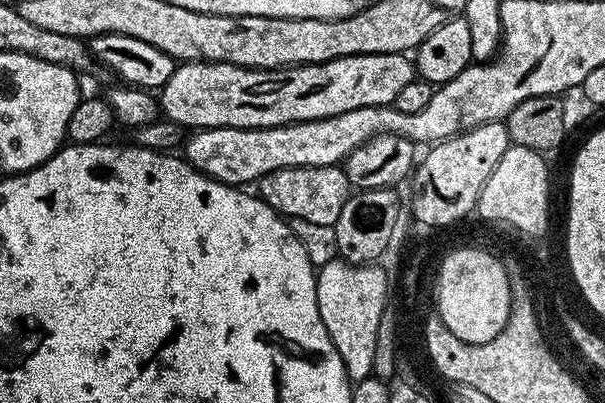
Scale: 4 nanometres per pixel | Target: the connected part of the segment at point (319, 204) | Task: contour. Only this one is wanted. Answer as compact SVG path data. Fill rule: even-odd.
M311 166L310 168L280 168L262 176L259 195L265 203L286 218L304 218L318 226L334 226L351 195L351 185L344 167Z

